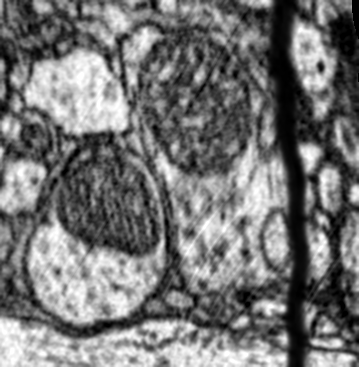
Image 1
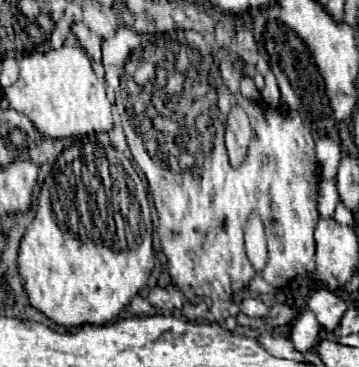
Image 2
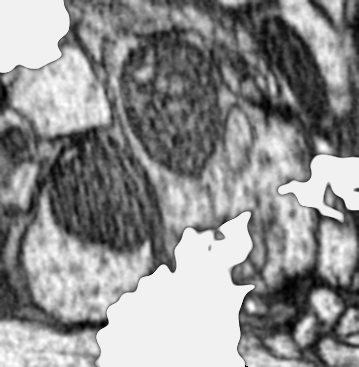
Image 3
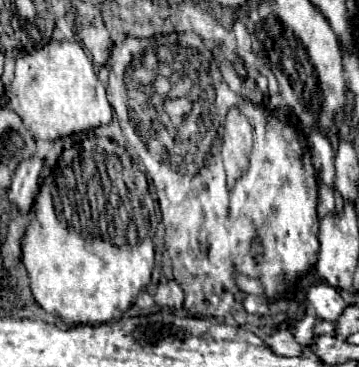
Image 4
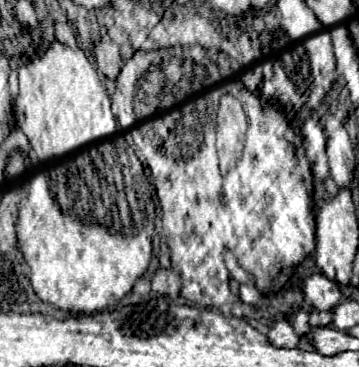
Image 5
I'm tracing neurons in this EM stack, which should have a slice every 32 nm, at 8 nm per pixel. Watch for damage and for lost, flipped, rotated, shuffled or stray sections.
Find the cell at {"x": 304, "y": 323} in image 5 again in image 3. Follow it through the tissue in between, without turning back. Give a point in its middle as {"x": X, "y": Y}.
{"x": 304, "y": 333}

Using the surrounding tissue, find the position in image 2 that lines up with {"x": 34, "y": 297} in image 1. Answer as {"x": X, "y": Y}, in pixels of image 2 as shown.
{"x": 25, "y": 297}

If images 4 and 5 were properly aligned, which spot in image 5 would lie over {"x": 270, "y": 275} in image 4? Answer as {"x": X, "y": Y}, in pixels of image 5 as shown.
{"x": 266, "y": 266}

